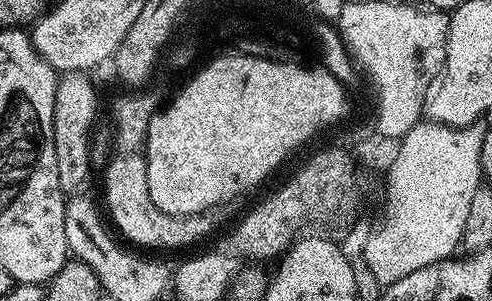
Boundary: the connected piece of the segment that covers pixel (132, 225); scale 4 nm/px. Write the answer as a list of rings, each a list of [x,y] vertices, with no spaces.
[[[115,154],[115,159],[106,167],[106,207],[110,210],[109,218],[114,218],[113,226],[122,230],[123,240],[131,239],[142,247],[163,247],[166,251],[174,251],[177,247],[190,247],[201,239],[206,239],[222,222],[225,221],[225,210],[222,207],[209,207],[207,211],[192,213],[191,215],[169,215],[160,209],[152,201],[148,193],[148,173],[146,172],[146,160],[141,154]]]

